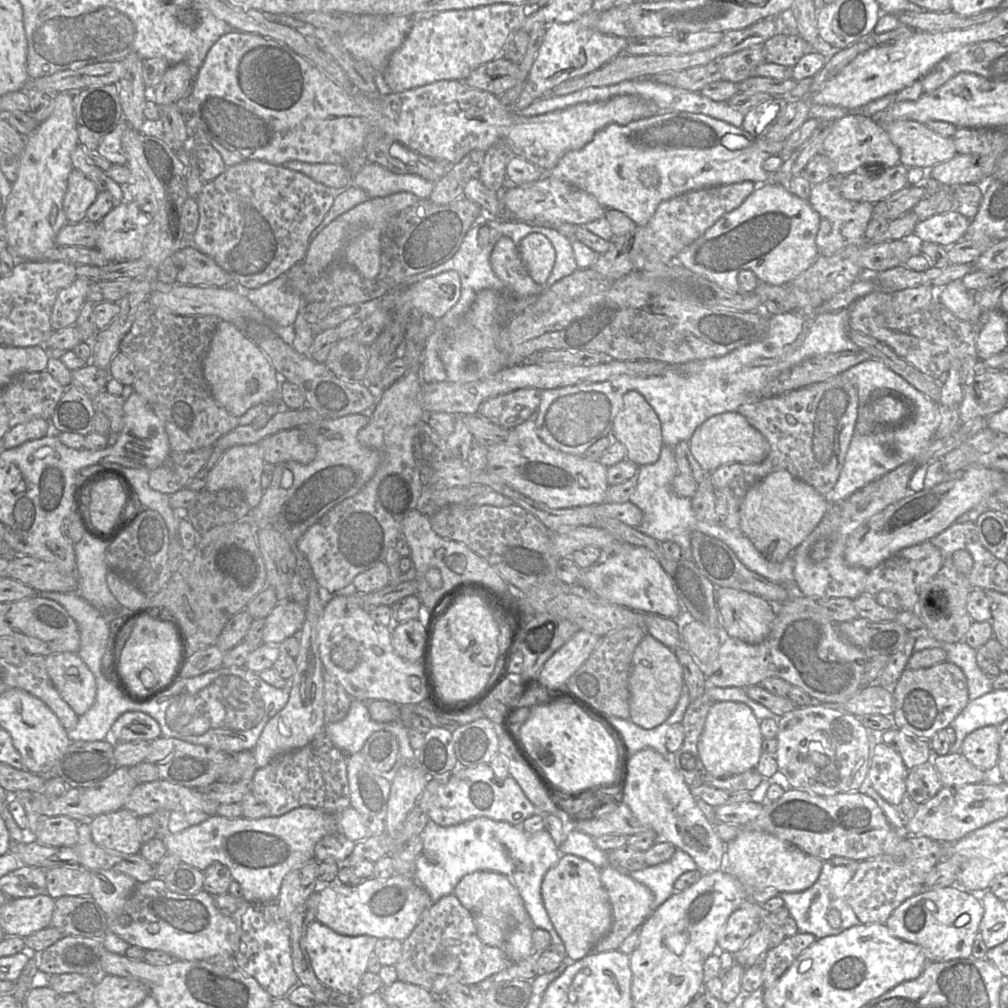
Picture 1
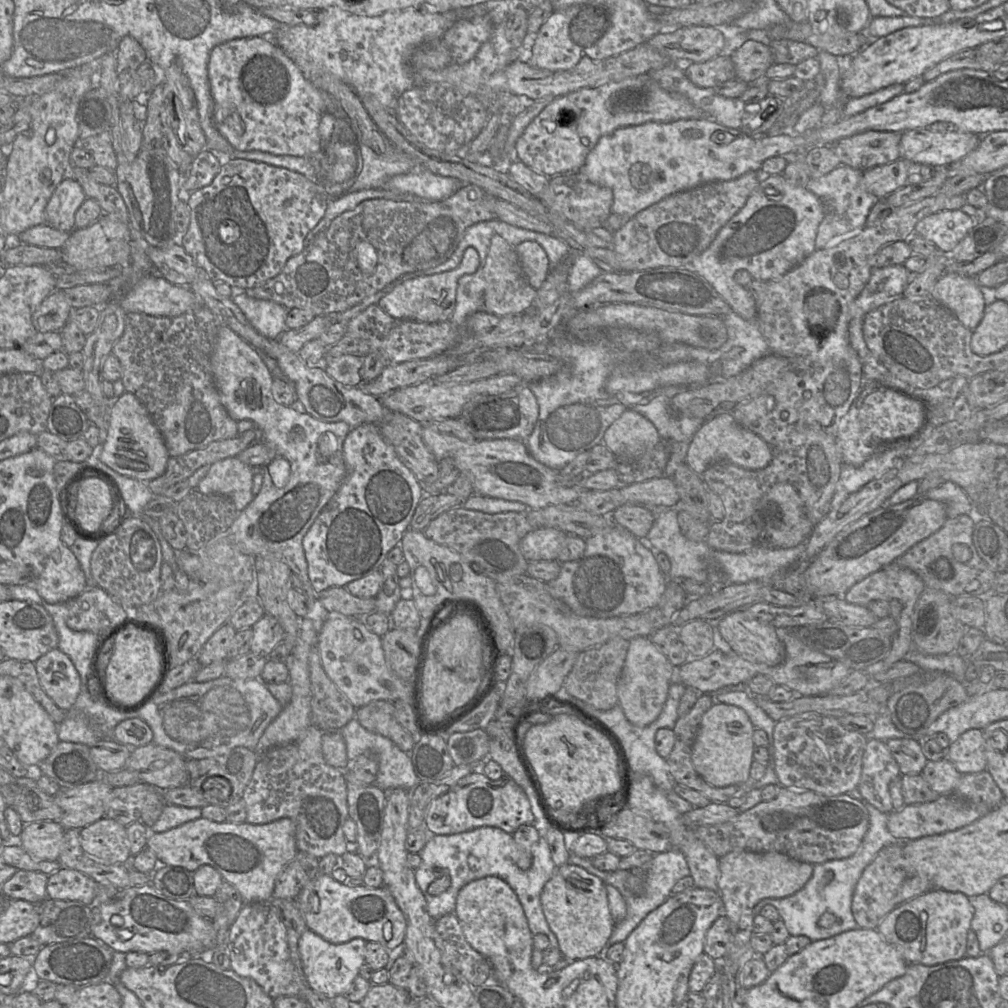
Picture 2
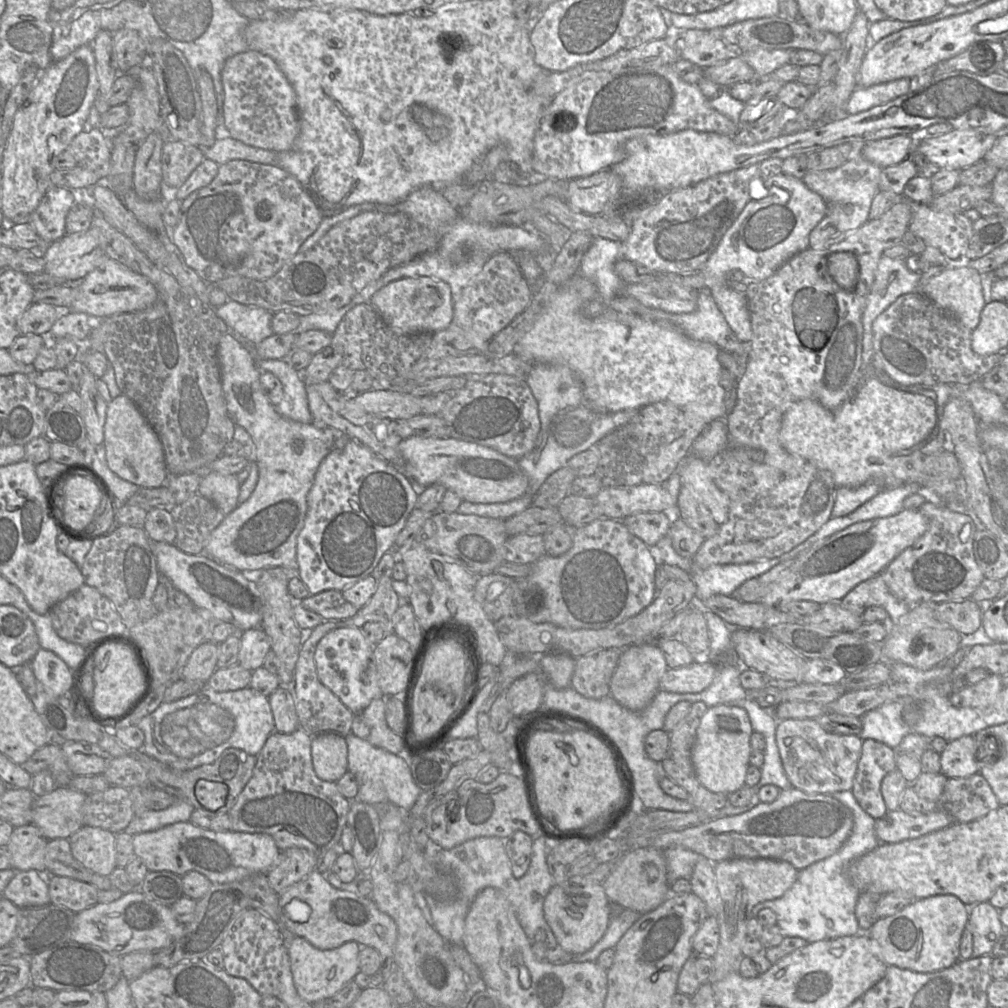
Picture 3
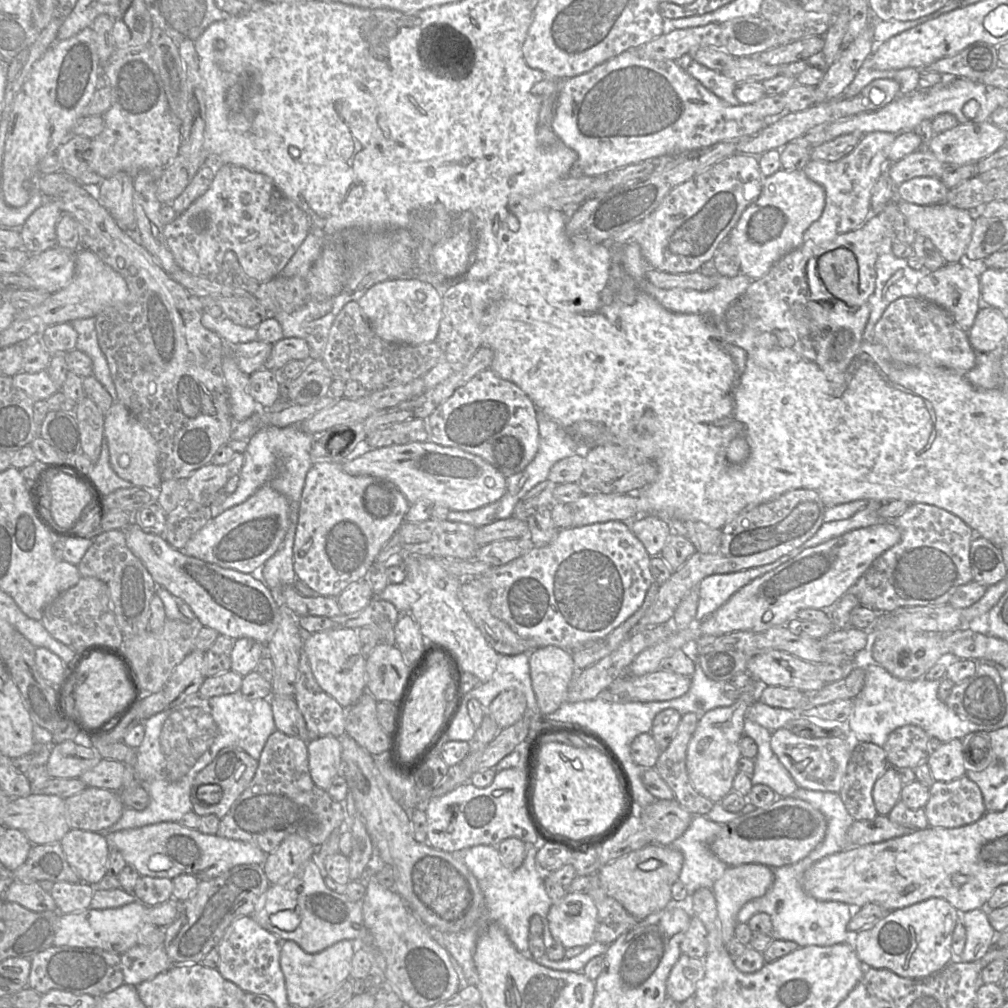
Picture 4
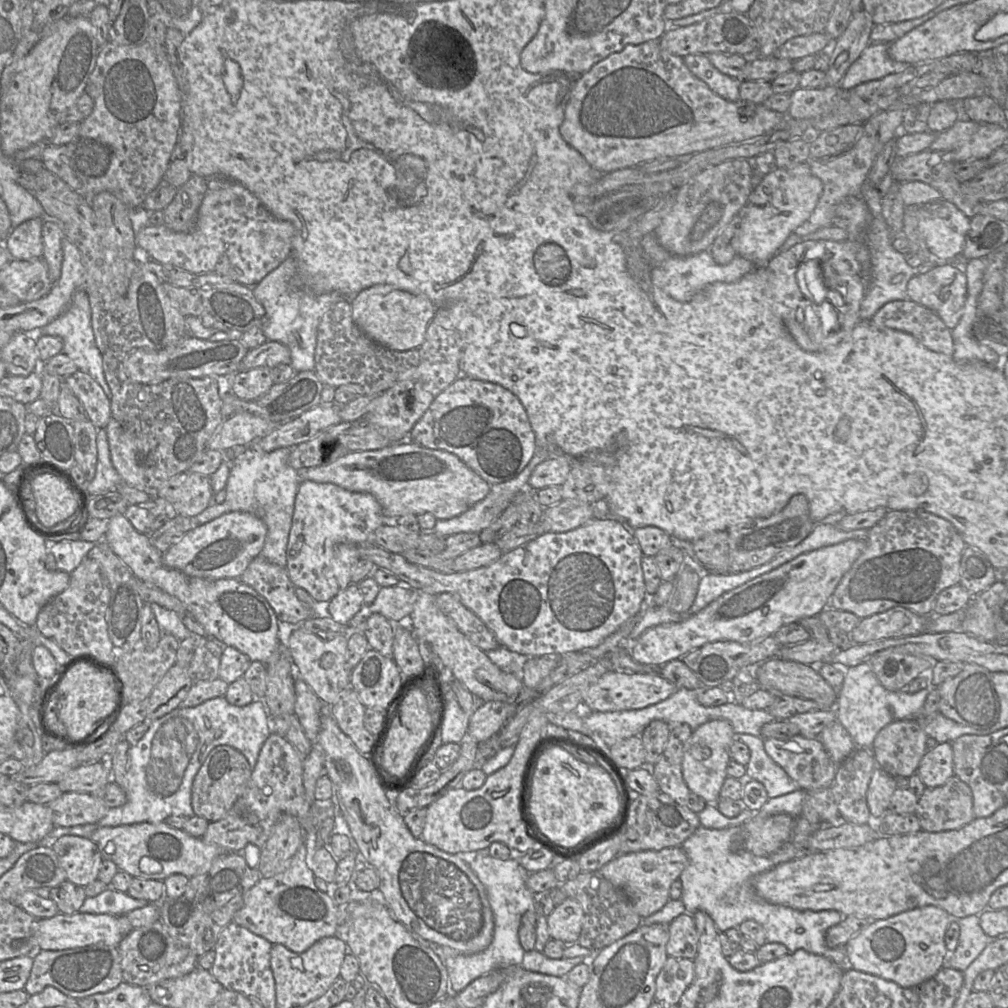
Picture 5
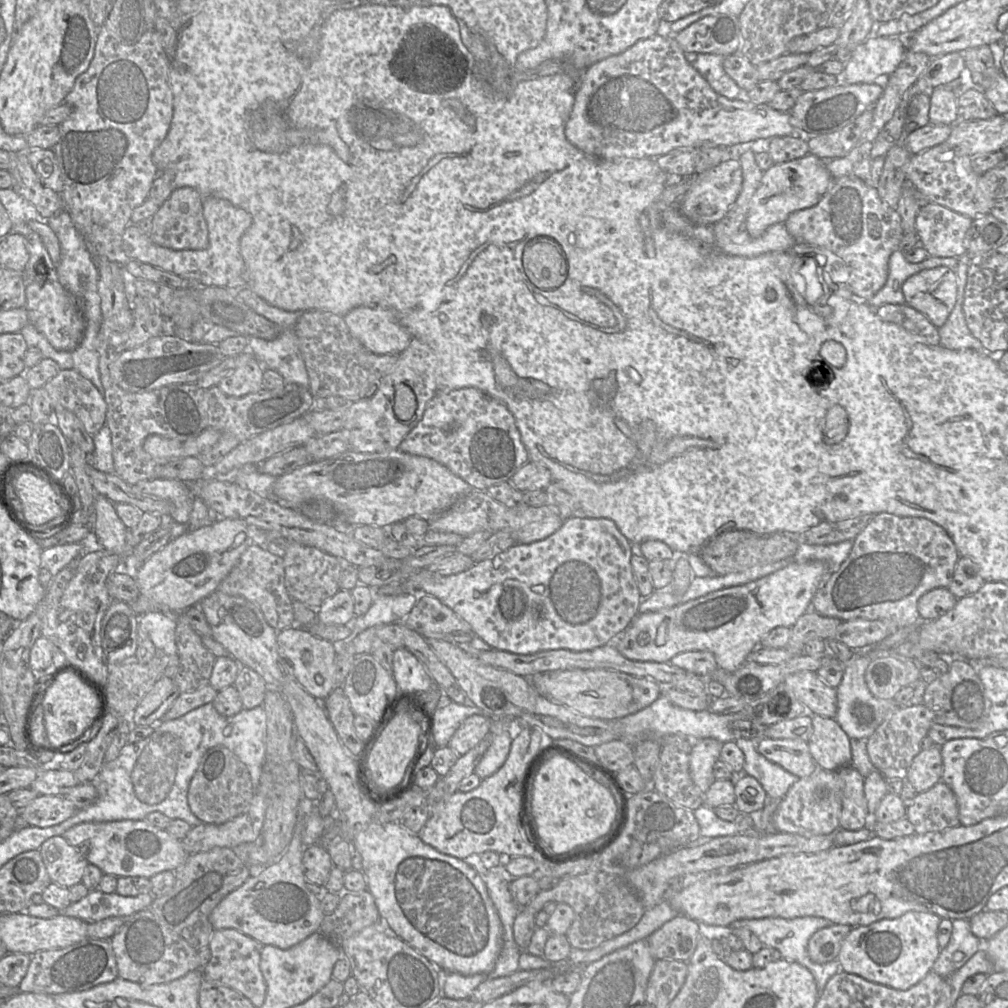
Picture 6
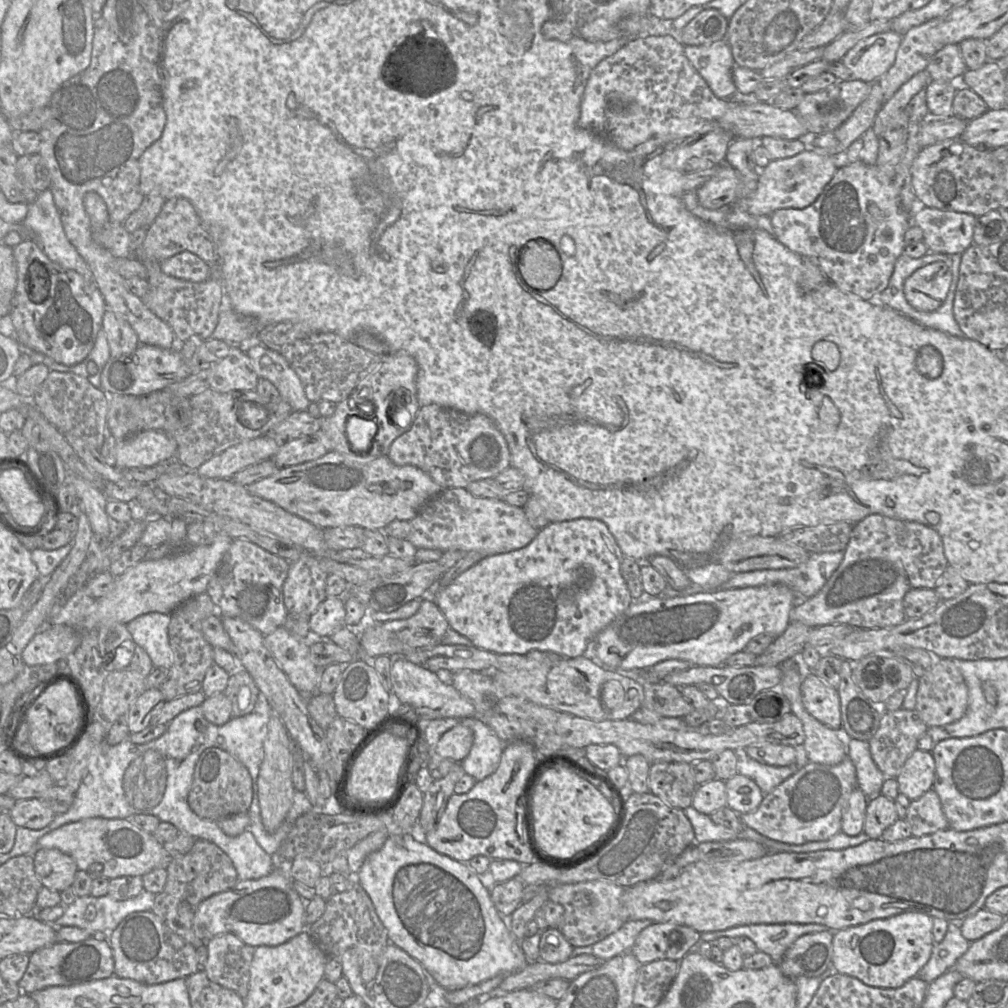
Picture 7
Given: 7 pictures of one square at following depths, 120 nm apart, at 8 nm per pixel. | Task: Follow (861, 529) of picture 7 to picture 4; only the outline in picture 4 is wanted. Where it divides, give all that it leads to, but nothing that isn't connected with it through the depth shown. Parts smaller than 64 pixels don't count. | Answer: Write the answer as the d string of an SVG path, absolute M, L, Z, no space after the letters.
M914 503L893 522L901 532L900 541L882 553L847 592L855 594L861 606L877 612L892 612L902 607L941 606L949 603L959 586L973 581L970 548L976 534L960 517L935 505Z

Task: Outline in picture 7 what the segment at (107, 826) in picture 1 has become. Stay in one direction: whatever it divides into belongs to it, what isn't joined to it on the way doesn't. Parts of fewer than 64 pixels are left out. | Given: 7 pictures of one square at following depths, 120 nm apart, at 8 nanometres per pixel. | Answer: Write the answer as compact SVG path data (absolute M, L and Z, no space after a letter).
M42 848L36 851L33 863L42 886L59 893L72 885L78 871L74 859L57 849Z

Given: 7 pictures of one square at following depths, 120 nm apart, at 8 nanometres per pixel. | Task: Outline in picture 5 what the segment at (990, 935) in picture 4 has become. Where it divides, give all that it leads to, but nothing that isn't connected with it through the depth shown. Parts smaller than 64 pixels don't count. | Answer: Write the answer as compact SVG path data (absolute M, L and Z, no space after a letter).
M969 915L957 921L960 926L958 945L955 951L948 951L945 967L963 972L994 939L984 933L978 915Z

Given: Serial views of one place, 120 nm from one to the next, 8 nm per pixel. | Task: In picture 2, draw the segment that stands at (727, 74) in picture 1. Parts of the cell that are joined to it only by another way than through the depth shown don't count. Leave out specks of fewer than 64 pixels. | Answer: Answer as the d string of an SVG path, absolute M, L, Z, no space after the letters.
M749 39L730 53L736 79L748 84L764 81L767 69L774 63L773 52L764 40Z

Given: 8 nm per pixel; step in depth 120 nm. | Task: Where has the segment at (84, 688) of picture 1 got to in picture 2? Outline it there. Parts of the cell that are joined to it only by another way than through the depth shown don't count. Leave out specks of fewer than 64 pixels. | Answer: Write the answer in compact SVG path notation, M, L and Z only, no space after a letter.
M55 648L35 663L43 691L63 711L74 705L81 687L80 676L71 659Z

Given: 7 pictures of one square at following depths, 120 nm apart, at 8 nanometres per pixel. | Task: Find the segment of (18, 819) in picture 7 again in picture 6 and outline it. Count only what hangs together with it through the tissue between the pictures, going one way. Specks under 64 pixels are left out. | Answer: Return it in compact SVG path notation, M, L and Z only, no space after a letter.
M39 795L19 810L19 816L28 826L46 828L62 823L77 811L64 796Z

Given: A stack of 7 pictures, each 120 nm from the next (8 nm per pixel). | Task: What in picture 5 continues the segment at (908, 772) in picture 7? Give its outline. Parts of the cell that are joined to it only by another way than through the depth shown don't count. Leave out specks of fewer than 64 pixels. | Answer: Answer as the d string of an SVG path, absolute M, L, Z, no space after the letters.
M938 743L933 749L927 750L916 773L927 788L945 784L954 775L951 743Z

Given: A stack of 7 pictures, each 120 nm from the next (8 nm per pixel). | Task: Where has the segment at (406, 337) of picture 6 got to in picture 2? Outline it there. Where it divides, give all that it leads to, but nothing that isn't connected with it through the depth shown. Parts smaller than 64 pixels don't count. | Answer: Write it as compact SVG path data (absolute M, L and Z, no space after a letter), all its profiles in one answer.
M469 247L464 252L461 263L456 269L407 280L381 298L377 305L387 314L397 319L426 323L448 321L455 307L458 279L464 274L474 273L478 266L479 255L476 249Z

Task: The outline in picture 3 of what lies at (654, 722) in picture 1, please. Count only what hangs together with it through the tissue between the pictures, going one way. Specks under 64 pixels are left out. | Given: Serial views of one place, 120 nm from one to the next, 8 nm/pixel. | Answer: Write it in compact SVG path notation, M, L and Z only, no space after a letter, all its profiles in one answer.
M642 643L624 648L610 681L610 695L632 711L647 707L659 691L660 680L668 666L657 643Z

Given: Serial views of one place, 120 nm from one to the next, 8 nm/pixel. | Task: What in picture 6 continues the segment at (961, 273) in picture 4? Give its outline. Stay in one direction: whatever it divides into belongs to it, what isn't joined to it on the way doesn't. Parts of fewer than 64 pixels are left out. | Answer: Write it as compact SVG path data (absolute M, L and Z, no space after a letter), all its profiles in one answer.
M945 266L922 270L903 285L906 304L924 314L937 328L952 312L957 290L956 271Z

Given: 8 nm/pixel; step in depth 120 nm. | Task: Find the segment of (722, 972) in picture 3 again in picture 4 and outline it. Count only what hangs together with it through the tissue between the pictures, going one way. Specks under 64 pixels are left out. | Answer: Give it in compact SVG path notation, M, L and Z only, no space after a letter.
M743 864L727 867L721 878L714 883L712 891L716 899L722 940L725 946L734 937L739 910L750 900L763 896L773 882L773 868L763 864Z

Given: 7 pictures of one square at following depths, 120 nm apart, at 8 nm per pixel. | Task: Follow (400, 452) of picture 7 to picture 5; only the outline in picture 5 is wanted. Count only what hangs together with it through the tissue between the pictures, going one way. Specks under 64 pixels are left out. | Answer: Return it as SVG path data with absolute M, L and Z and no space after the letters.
M465 376L434 399L405 441L454 454L491 486L518 476L538 450L536 434L518 397L499 384Z

